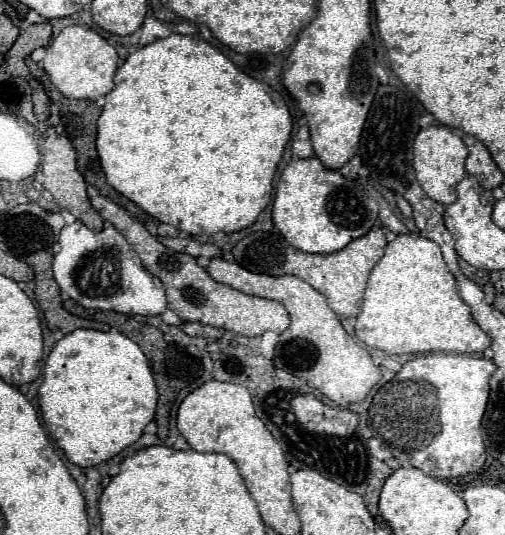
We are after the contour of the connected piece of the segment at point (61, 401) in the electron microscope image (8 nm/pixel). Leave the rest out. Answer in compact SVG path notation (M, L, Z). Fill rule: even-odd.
M79 328L63 336L47 356L43 384L39 386L39 406L53 440L67 454L69 462L77 466L97 466L141 438L143 428L155 416L157 388L149 362L133 340L121 332Z

